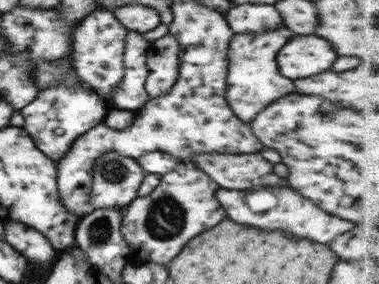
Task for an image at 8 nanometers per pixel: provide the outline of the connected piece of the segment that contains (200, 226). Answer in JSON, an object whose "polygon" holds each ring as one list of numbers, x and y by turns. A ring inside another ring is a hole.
{"polygon":[[190,161,181,162,162,175,153,192,135,197,125,207,121,232,131,248,130,258,136,262,171,262,191,238,217,226,225,218,225,210,215,198,217,190,219,185]]}

